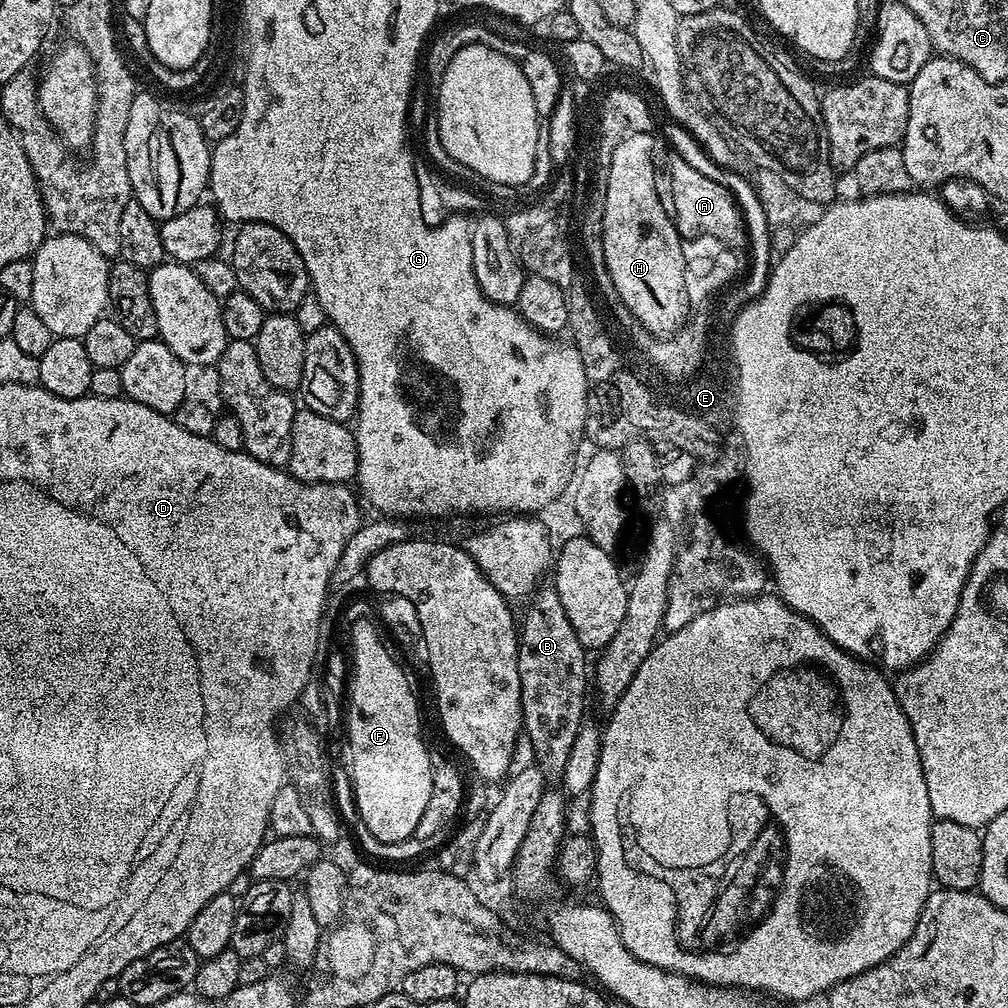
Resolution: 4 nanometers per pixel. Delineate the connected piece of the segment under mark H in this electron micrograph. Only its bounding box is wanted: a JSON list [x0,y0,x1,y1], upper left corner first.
[602,132,685,330]

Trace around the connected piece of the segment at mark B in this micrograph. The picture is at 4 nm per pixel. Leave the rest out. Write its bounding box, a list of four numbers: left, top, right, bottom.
[518,587,590,781]

